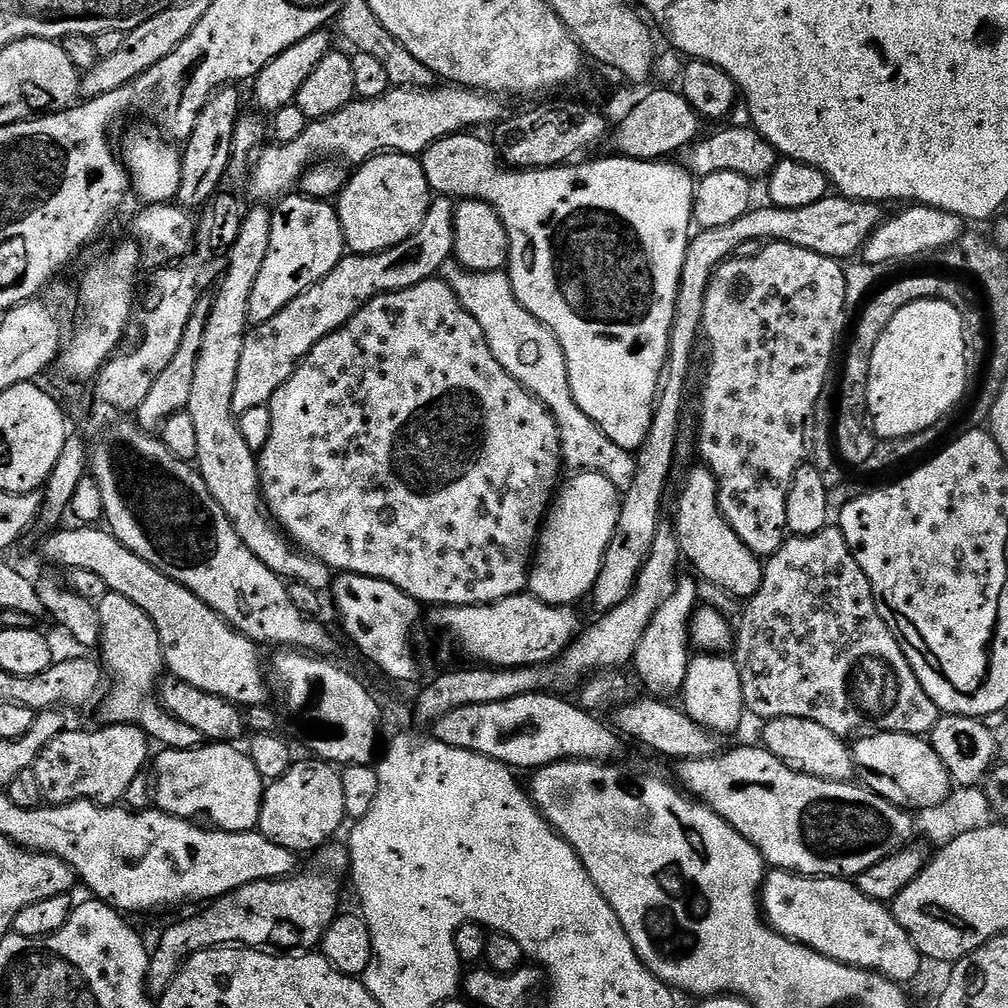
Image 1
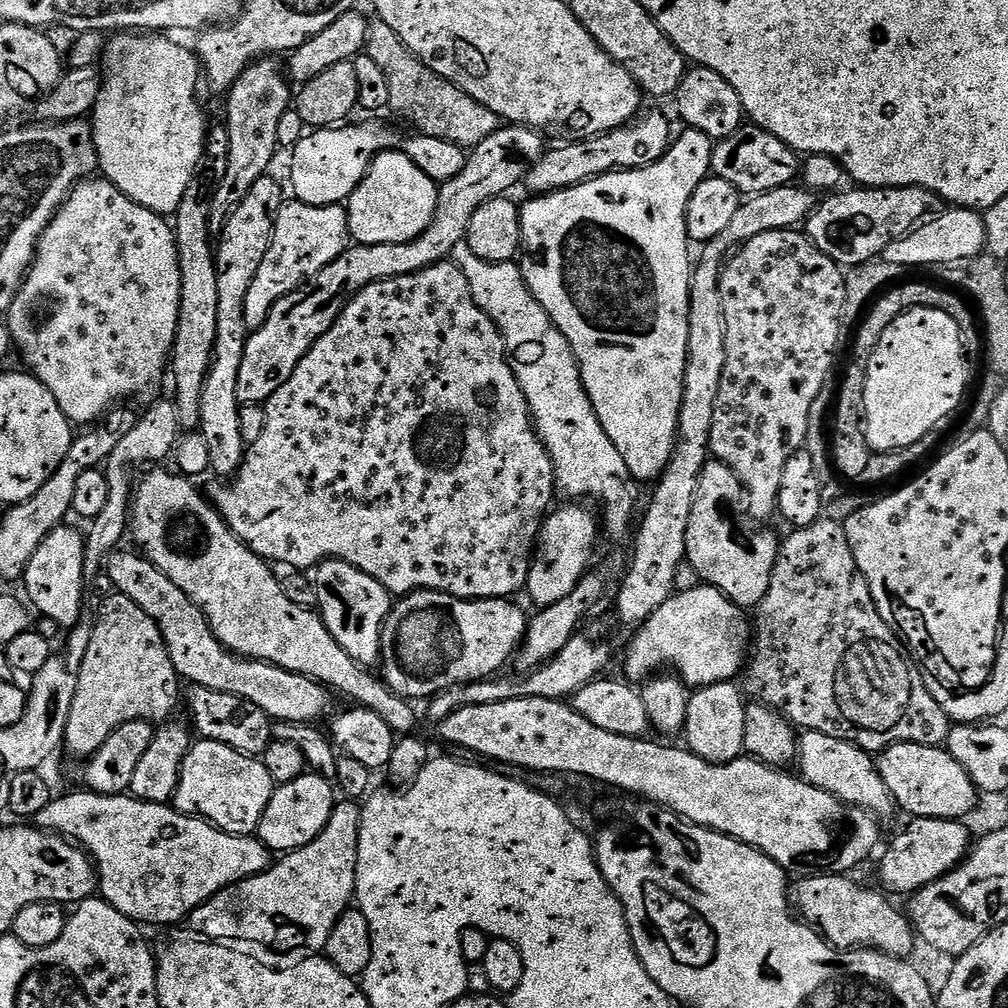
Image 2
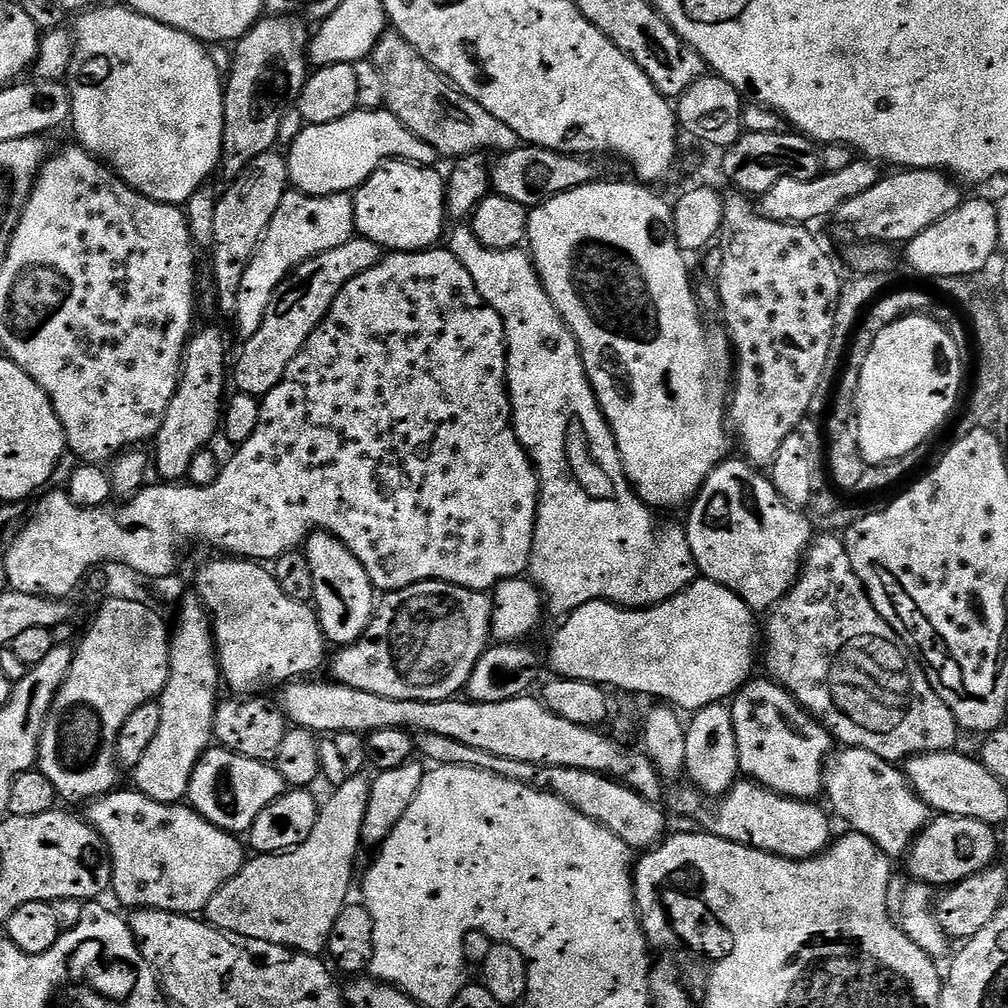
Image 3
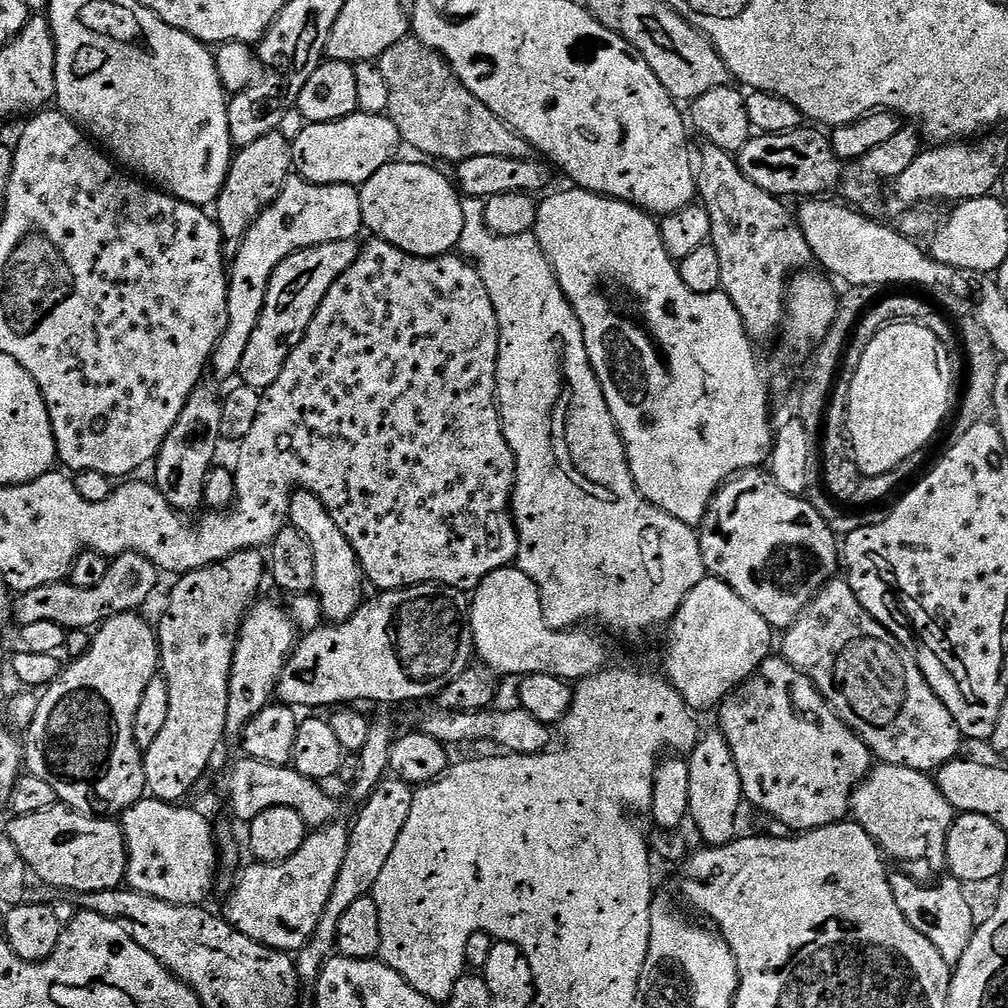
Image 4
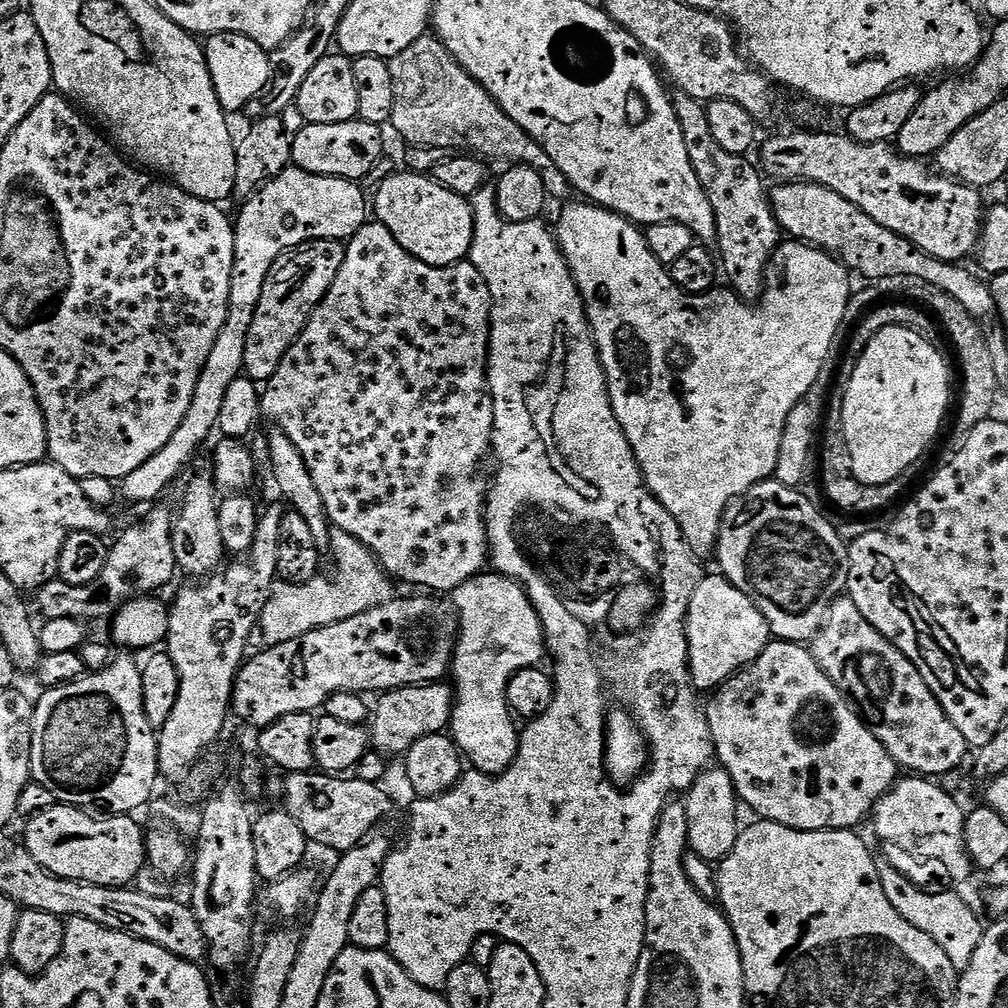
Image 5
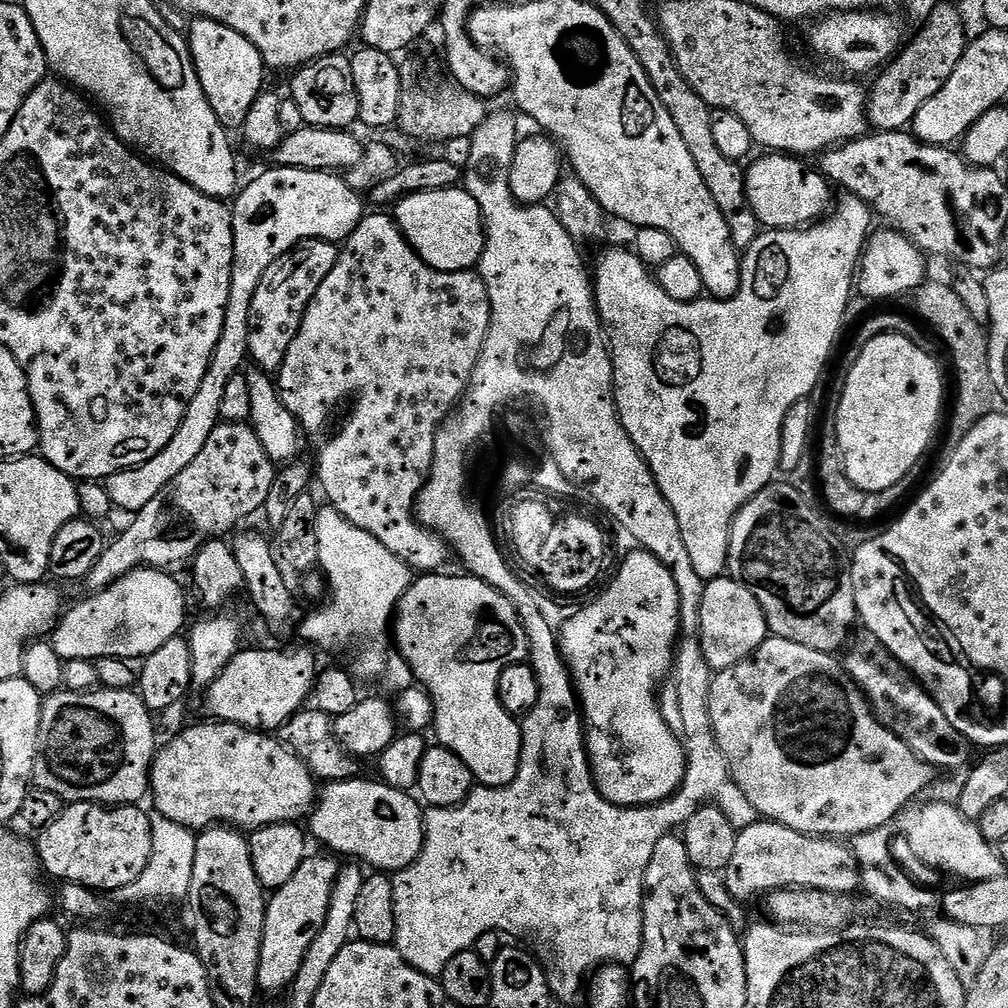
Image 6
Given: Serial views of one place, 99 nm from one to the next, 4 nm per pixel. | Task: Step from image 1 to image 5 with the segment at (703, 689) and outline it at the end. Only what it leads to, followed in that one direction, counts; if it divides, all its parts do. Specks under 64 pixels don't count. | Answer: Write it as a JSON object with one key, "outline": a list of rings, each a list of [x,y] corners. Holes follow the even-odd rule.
{"outline":[[[710,766],[686,794],[686,822],[690,822],[688,835],[690,851],[709,862],[719,862],[728,857],[742,831],[736,804],[738,805],[736,787],[730,774],[726,774],[726,770],[722,767]]]}

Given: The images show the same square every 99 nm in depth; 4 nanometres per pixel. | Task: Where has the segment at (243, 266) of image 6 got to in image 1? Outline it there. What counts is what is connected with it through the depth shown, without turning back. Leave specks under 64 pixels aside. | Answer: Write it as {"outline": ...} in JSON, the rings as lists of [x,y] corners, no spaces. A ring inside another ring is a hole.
{"outline":[[[288,194],[272,208],[270,250],[266,250],[266,262],[262,262],[262,271],[258,273],[258,279],[254,282],[254,290],[250,290],[249,325],[270,322],[270,318],[274,318],[274,314],[278,314],[282,306],[294,302],[298,294],[310,290],[310,286],[326,278],[326,274],[330,274],[330,270],[334,270],[334,266],[338,266],[338,262],[345,256],[346,245],[344,231],[340,225],[340,213],[330,205],[328,200],[313,200],[312,197],[303,194]]]}

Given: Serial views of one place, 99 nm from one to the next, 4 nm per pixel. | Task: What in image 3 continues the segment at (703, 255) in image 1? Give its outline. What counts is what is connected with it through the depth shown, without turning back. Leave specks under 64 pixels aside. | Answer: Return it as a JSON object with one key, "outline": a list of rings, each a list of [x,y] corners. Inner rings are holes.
{"outline":[[[910,168],[896,170],[891,174],[893,176],[885,175],[877,184],[870,186],[870,190],[858,194],[858,198],[850,198],[850,202],[846,202],[834,214],[834,220],[837,220],[844,227],[846,235],[853,236],[853,241],[875,242],[885,246],[907,245],[909,240],[914,239],[918,234],[922,234],[922,230],[934,226],[934,222],[946,218],[946,214],[953,212],[966,199],[965,193],[960,193],[961,185],[947,172]]]}

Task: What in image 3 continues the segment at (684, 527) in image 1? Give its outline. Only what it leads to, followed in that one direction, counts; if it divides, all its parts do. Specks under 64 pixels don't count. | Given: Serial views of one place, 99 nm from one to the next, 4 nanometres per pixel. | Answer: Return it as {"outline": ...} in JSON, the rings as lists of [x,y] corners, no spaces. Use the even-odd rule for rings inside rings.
{"outline":[[[729,458],[723,460],[700,487],[691,501],[692,513],[688,516],[686,531],[690,550],[694,554],[696,571],[705,580],[712,580],[729,588],[742,598],[757,613],[767,613],[775,606],[800,578],[802,561],[808,545],[814,539],[814,524],[804,517],[801,509],[784,503],[778,490],[763,471],[757,470],[747,459]]]}

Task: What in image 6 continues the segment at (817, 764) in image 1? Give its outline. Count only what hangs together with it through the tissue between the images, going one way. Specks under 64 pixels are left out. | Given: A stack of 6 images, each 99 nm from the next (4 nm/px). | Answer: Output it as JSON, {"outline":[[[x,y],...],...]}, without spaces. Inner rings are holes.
{"outline":[[[948,802],[948,804],[919,804],[909,807],[899,817],[898,825],[900,824],[901,830],[904,831],[904,840],[908,843],[909,850],[926,867],[937,868],[938,871],[945,872],[948,876],[953,876],[956,882],[975,882],[1001,876],[1006,866],[1000,861],[999,851],[989,844],[986,838],[982,838],[982,830],[977,821],[962,815],[959,808],[952,802]]]}

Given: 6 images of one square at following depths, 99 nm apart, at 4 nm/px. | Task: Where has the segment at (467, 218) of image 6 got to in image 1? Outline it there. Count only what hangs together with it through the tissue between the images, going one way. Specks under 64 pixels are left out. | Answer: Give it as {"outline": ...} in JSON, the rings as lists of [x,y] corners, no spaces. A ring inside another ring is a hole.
{"outline":[[[382,152],[364,161],[353,172],[356,173],[349,180],[347,177],[338,192],[340,225],[347,251],[352,254],[381,252],[414,235],[434,199],[423,163],[403,152]]]}

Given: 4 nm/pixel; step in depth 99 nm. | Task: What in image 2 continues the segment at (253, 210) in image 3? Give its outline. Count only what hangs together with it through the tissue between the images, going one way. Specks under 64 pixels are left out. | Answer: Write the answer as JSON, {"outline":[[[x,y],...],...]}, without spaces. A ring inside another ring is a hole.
{"outline":[[[272,174],[258,178],[258,182],[250,186],[250,194],[246,194],[246,198],[242,198],[238,207],[229,212],[222,225],[224,237],[221,240],[219,237],[214,248],[218,274],[218,338],[214,342],[212,365],[208,371],[206,386],[202,390],[198,431],[206,438],[206,446],[210,449],[211,471],[220,476],[228,476],[224,478],[235,477],[246,451],[240,421],[242,405],[238,402],[238,369],[242,366],[242,354],[246,350],[246,342],[250,335],[244,309],[246,294],[250,294],[250,282],[254,282],[254,274],[258,274],[258,266],[262,266],[262,258],[266,258],[276,219],[284,203],[285,185],[283,188]]]}

